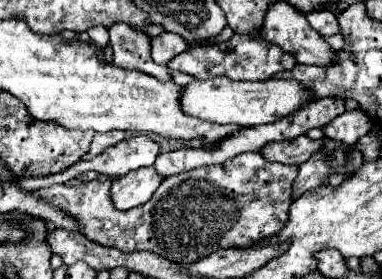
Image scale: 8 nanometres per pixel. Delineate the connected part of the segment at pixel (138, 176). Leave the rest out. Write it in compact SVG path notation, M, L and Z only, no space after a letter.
M153 166L139 168L127 176L119 176L111 184L111 200L117 210L131 210L145 204L153 192L159 188L163 178L155 172Z

